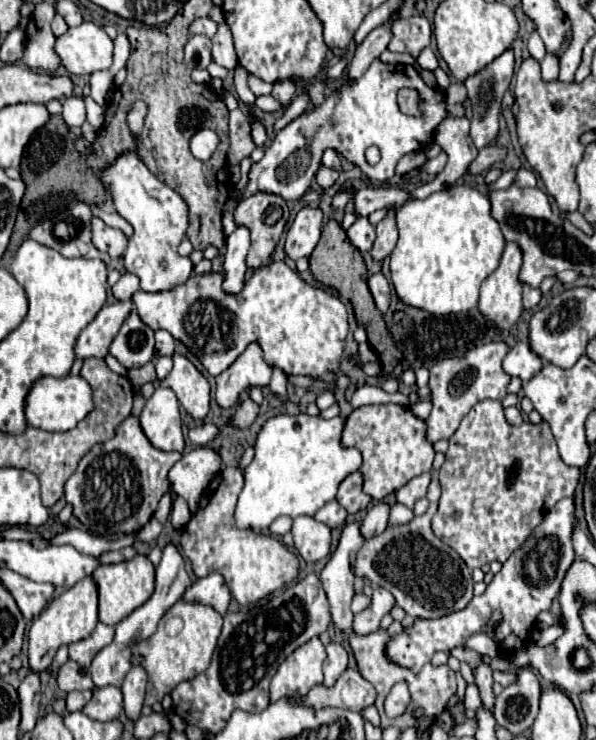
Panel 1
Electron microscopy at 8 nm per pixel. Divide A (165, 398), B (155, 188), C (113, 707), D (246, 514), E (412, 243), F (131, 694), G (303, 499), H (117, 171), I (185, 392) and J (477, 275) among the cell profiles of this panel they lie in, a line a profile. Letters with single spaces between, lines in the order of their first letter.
A
B H
C
D G
E J
F
I

